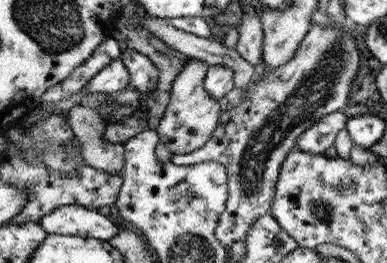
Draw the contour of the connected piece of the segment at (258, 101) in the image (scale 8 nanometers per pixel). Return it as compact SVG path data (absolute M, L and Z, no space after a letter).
M316 16L287 63L271 71L265 71L263 60L254 66L254 84L250 84L236 108L221 112L220 125L208 145L190 154L172 156L172 166L219 162L227 167L227 208L216 227L216 237L225 246L243 241L252 226L270 213L285 157L297 150L301 134L317 121L347 107L359 64L357 34L346 26L328 22L325 16Z

